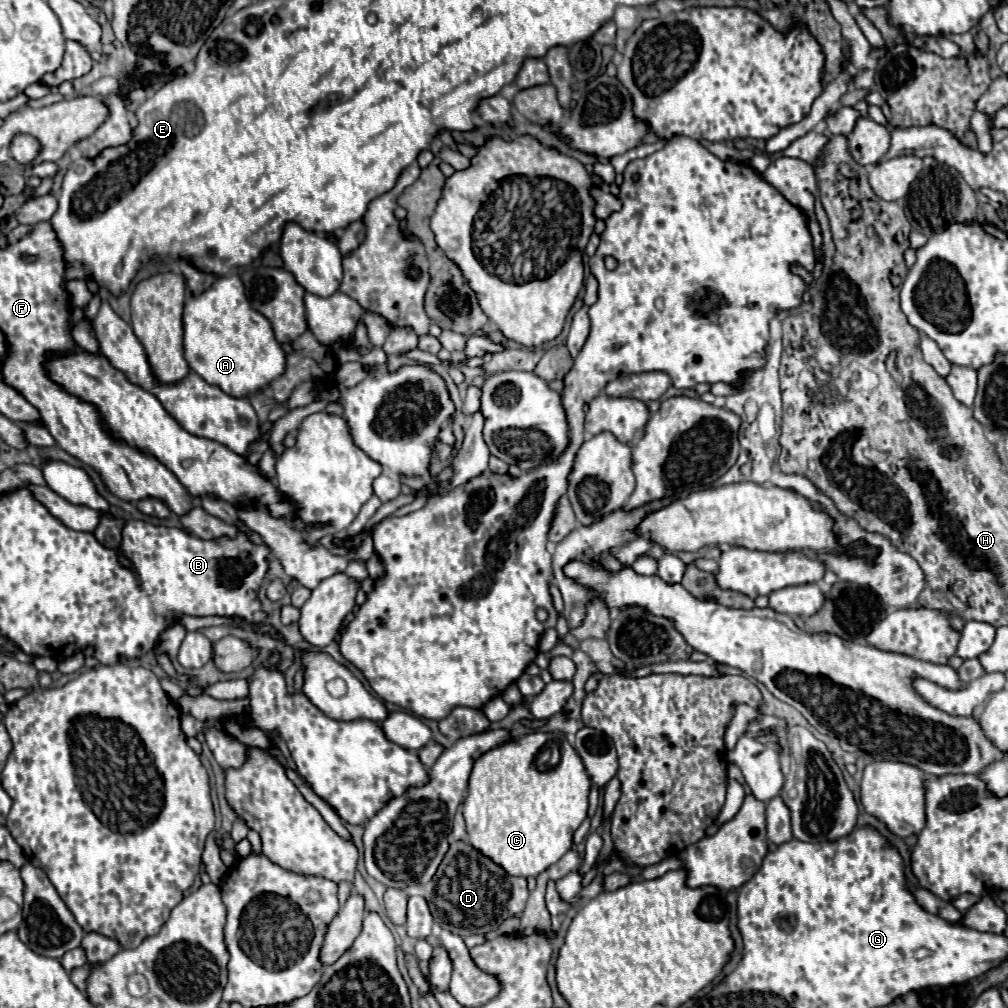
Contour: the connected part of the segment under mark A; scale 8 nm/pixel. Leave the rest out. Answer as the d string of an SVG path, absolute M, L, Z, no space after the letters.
M238 274L216 278L206 292L186 298L184 356L196 374L234 398L246 398L268 388L286 368L286 354L276 342L272 326L248 304Z

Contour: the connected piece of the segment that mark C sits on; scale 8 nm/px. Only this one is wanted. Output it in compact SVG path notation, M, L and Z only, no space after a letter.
M532 732L522 738L504 742L474 762L468 796L464 800L464 818L470 844L476 844L484 856L490 856L512 876L538 876L556 864L572 846L574 830L584 822L588 812L590 776L582 758L560 732Z

